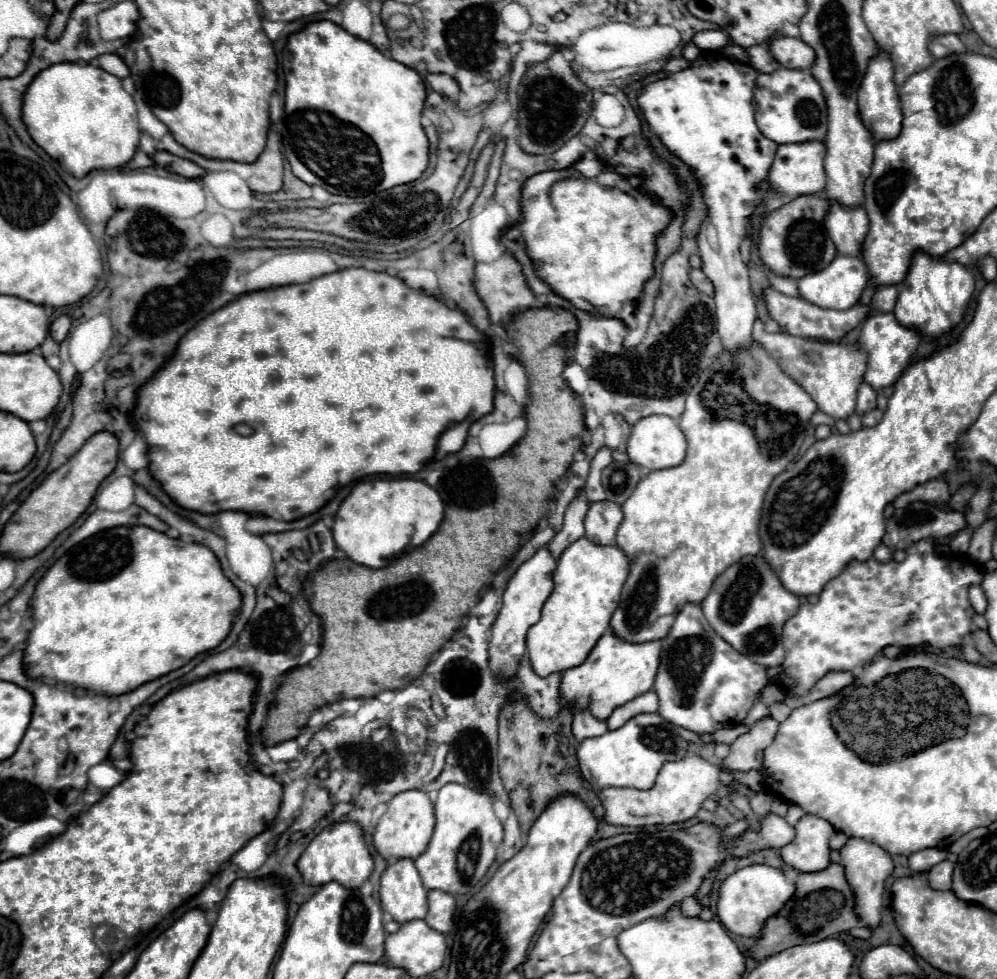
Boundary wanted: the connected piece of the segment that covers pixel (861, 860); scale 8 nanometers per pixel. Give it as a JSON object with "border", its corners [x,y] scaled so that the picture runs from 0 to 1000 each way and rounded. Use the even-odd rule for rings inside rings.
{"border":[[[851,856],[851,860],[843,868],[843,876],[845,876],[845,885],[849,887],[851,901],[855,903],[855,907],[859,907],[859,934],[873,948],[881,946],[885,938],[885,925],[887,925],[887,913],[885,913],[887,903],[889,903],[889,897],[897,891],[895,874],[877,860],[871,860],[865,856]]]}

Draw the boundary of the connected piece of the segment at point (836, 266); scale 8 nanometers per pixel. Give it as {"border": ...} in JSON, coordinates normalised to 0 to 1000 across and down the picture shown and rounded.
{"border":[[[839,261],[830,274],[802,284],[800,296],[802,296],[802,302],[812,311],[818,311],[822,315],[835,315],[835,317],[851,317],[863,306],[863,300],[869,288],[871,288],[871,280],[869,280],[869,270],[865,264]]]}

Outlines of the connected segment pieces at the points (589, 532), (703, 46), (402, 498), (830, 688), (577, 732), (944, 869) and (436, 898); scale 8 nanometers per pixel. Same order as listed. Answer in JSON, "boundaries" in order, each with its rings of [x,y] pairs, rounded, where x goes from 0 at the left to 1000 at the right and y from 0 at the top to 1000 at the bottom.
{"boundaries":[[[[610,511],[596,513],[592,515],[592,521],[586,531],[588,550],[602,558],[610,558],[616,554],[622,535],[624,535],[624,521],[620,515],[614,515]]],[[[710,31],[710,33],[700,33],[694,41],[702,51],[706,53],[720,53],[722,49],[726,49],[732,41],[728,39],[726,33],[722,31]]],[[[413,488],[363,490],[357,494],[357,498],[351,503],[351,507],[341,515],[341,521],[335,529],[333,543],[335,543],[337,558],[341,562],[345,562],[351,572],[371,578],[371,580],[385,580],[397,568],[423,558],[439,541],[443,529],[445,529],[445,515],[443,515],[439,503],[423,490],[413,490]]],[[[830,686],[830,691],[826,691],[810,711],[804,711],[804,713],[798,713],[798,715],[792,715],[792,723],[798,723],[798,721],[806,721],[806,719],[812,719],[812,717],[818,717],[818,715],[824,715],[824,713],[832,713],[837,709],[841,709],[845,703],[853,701],[857,697],[857,691],[853,686]]],[[[590,725],[588,727],[576,727],[576,737],[574,737],[574,748],[580,758],[594,754],[594,752],[604,752],[608,748],[608,737],[598,735]]],[[[947,878],[931,889],[931,903],[935,909],[953,909],[955,905],[955,887],[953,878]]],[[[433,909],[429,911],[429,934],[427,944],[443,954],[449,954],[455,946],[455,934],[457,934],[457,919],[455,915]]]]}

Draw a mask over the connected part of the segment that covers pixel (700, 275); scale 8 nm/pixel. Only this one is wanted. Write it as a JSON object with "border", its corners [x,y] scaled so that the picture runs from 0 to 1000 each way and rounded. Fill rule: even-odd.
{"border":[[[694,276],[694,278],[692,278],[692,286],[696,288],[696,292],[698,292],[702,298],[706,298],[706,300],[710,300],[710,302],[716,300],[716,292],[714,292],[714,288],[710,286],[710,282],[708,282],[704,276]]]}

